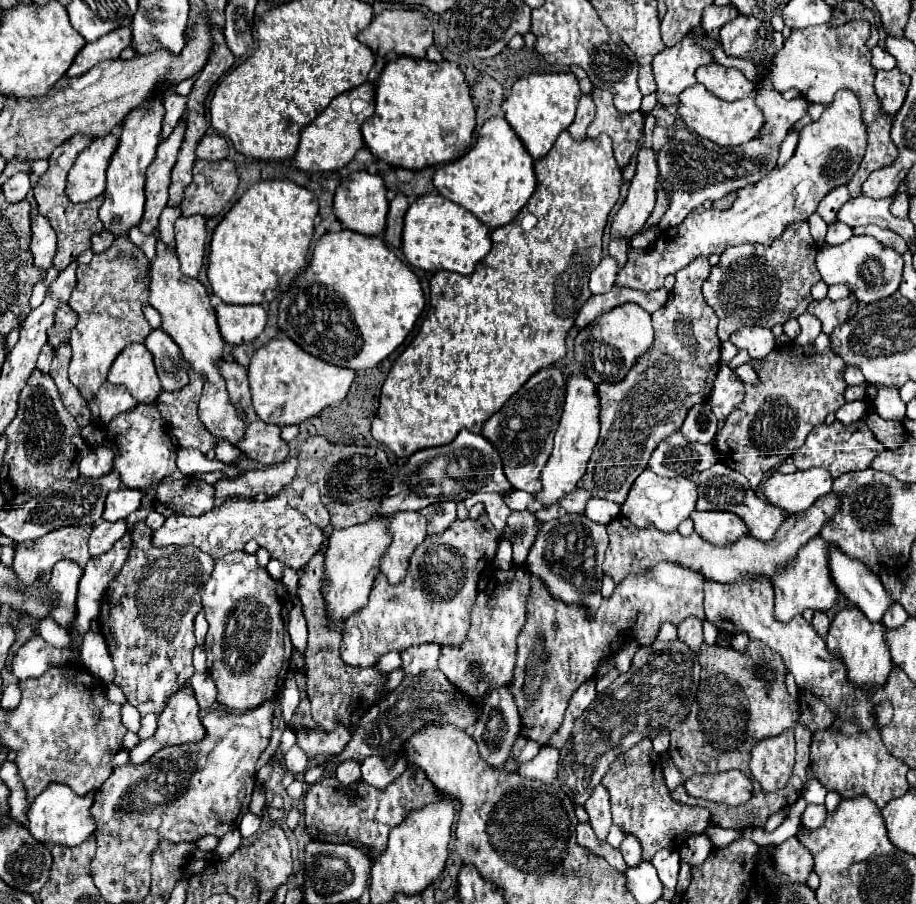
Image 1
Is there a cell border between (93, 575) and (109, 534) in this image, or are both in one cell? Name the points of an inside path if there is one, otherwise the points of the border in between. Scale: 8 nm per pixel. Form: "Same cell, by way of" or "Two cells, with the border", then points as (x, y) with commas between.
Two cells, with the border (91, 557), (105, 556), (106, 553), (109, 553), (114, 548), (114, 545), (127, 533), (126, 520)

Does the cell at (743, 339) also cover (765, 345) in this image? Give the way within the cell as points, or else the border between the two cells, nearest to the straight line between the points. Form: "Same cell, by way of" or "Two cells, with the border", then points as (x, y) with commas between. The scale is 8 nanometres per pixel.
Same cell, by way of (754, 339)

